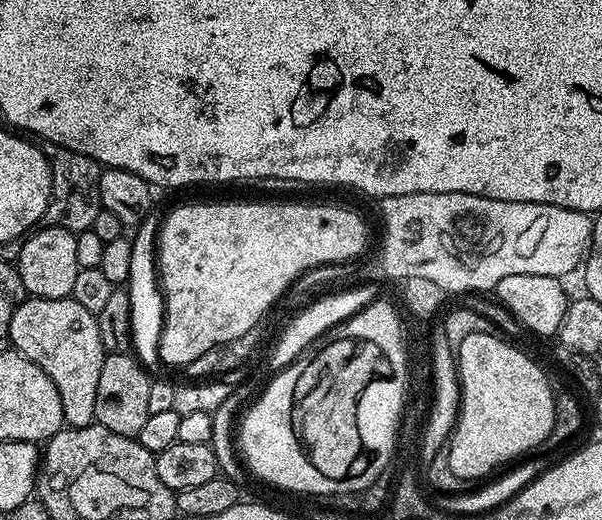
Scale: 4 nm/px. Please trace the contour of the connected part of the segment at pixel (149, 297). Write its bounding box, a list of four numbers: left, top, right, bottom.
[126,211,165,369]

